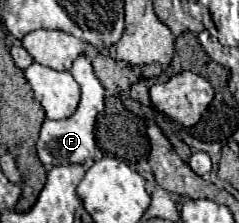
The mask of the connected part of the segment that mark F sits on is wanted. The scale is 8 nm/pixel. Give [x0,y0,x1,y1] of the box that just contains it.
[37,57,105,167]

